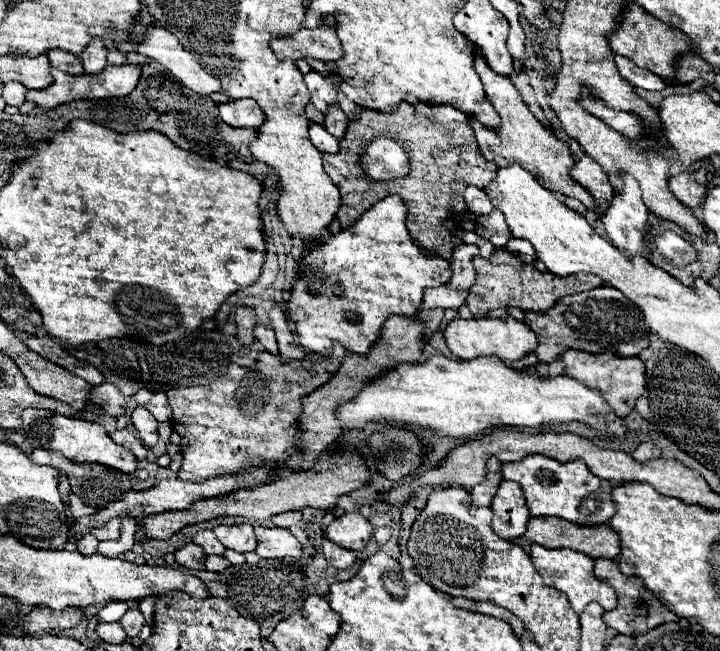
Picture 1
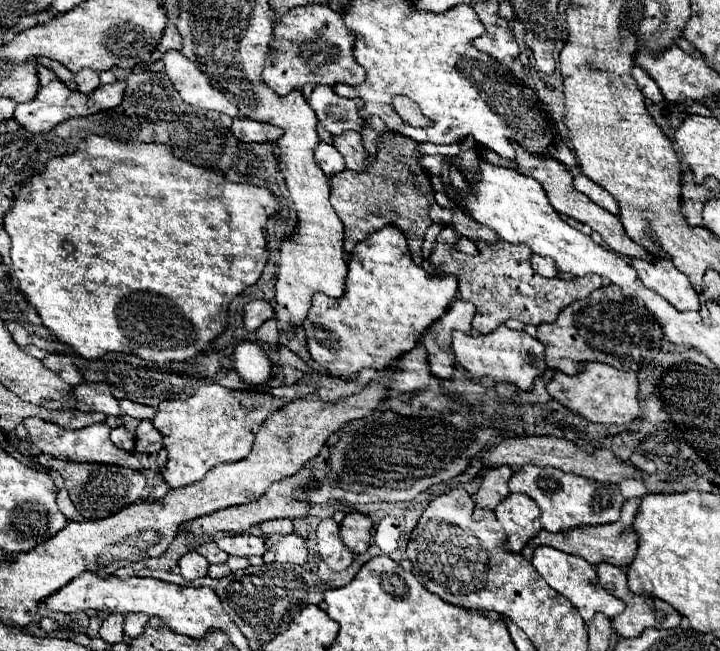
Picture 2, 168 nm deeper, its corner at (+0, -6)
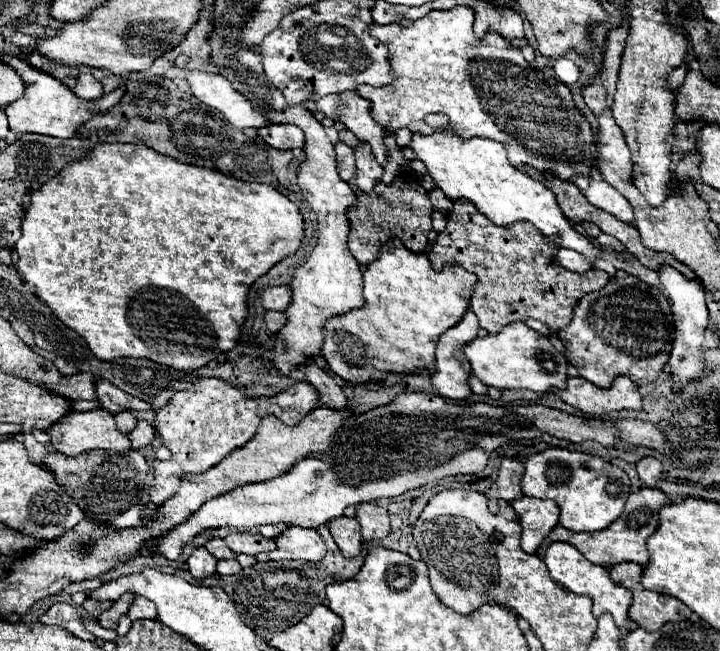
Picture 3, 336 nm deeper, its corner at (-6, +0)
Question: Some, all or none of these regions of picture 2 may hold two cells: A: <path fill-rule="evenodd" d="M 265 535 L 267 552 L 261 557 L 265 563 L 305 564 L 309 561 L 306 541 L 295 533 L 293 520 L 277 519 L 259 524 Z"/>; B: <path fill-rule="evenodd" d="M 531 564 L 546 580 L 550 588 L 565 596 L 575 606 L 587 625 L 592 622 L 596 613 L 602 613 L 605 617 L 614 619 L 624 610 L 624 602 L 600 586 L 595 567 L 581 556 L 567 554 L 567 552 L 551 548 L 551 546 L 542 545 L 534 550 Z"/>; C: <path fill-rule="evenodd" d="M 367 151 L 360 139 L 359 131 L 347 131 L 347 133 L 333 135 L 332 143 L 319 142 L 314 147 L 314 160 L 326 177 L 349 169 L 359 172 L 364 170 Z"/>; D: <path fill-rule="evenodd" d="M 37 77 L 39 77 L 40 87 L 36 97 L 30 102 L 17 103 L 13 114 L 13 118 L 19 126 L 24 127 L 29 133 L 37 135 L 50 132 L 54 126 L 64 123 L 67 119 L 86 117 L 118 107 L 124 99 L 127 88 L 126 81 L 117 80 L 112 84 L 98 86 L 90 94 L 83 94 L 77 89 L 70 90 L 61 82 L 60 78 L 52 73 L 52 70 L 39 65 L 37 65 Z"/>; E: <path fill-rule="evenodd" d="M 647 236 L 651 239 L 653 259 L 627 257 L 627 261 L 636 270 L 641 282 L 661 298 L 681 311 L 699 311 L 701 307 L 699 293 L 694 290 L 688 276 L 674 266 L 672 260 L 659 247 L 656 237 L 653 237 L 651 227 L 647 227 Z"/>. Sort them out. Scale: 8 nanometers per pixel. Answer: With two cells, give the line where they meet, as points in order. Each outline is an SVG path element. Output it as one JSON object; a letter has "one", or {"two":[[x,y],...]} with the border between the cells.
{"A":{"two":[[294,533],[273,534],[265,537]]},"B":"one","C":{"two":[[331,143],[342,156],[346,168]]},"D":"one","E":"one"}

